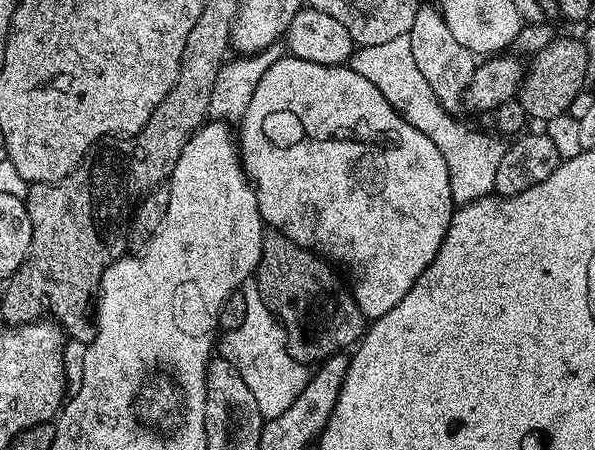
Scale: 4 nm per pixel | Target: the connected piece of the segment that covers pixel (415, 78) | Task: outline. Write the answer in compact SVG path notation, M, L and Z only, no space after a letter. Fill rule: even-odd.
M408 36L391 38L391 42L379 42L379 46L360 45L347 61L348 67L355 70L362 78L367 78L387 102L400 114L419 134L427 134L435 146L439 146L439 154L443 154L443 162L447 162L447 174L451 178L451 198L454 205L470 204L479 198L490 195L495 186L495 174L499 162L507 147L504 139L496 135L484 136L473 128L460 124L456 115L450 113L435 98L435 90L427 78L419 71L419 65L411 54L411 42Z

